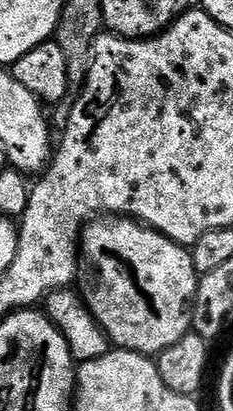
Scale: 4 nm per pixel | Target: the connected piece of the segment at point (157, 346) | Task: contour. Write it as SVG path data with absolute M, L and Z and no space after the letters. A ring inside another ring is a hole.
M98 217L92 223L85 224L81 238L79 240L79 254L77 256L77 277L75 280L75 290L93 315L93 320L100 325L101 330L109 337L110 344L127 351L137 351L140 355L156 357L160 355L163 349L175 345L179 337L190 334L191 331L191 304L197 295L197 284L199 276L193 256L184 247L180 247L175 241L171 241L165 235L159 234L153 228L145 226L144 223L138 223L135 219L128 217Z

